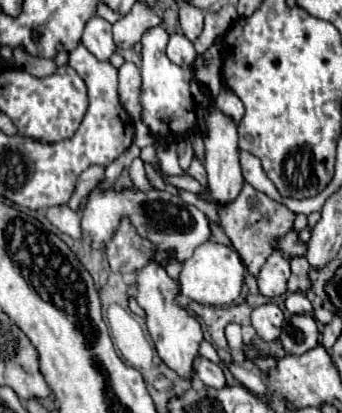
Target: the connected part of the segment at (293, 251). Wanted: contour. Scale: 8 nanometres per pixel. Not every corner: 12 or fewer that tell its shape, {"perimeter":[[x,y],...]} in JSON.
{"perimeter":[[290,231],[278,241],[288,259],[306,253],[306,245],[298,241],[298,231]]}

